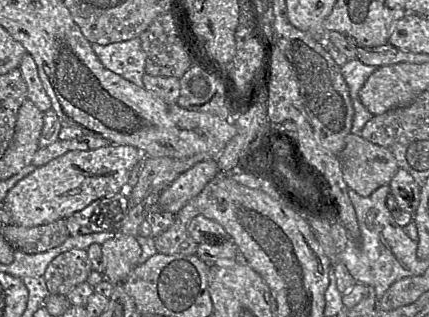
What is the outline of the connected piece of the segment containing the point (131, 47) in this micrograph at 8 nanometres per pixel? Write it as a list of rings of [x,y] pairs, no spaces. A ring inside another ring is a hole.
[[[139,37],[107,45],[92,44],[105,68],[142,87],[146,55]]]

